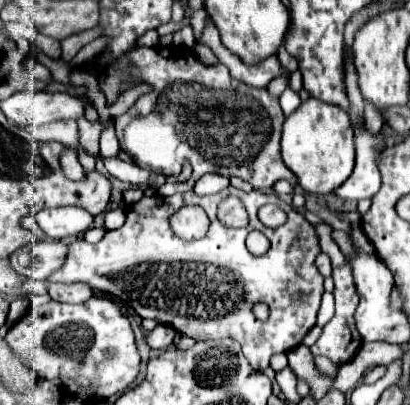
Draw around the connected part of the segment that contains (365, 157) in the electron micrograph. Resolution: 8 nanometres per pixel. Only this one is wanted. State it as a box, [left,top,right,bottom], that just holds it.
[334,127,384,201]

